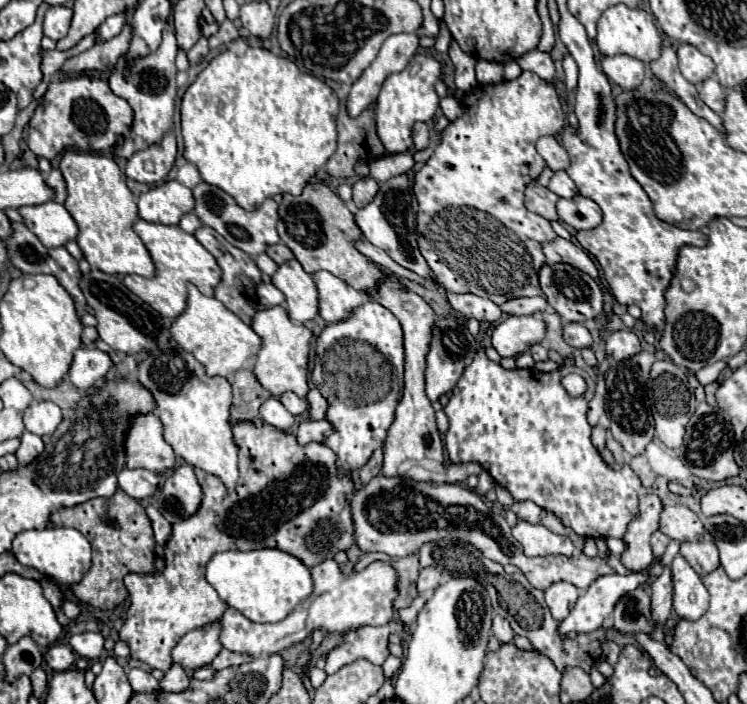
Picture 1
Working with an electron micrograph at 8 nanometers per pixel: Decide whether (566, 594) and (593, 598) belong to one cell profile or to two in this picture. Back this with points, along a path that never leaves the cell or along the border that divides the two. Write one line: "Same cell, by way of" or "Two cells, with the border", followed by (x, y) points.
Two cells, with the border (557, 622), (568, 617), (581, 592)

